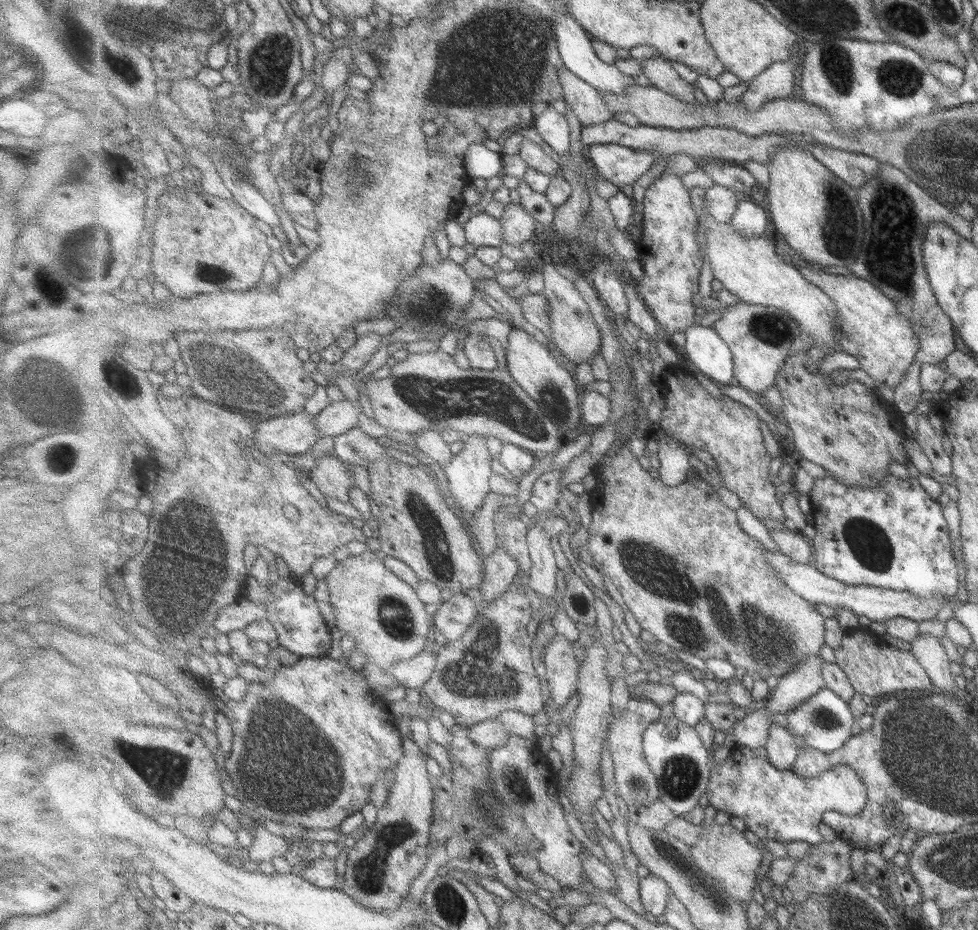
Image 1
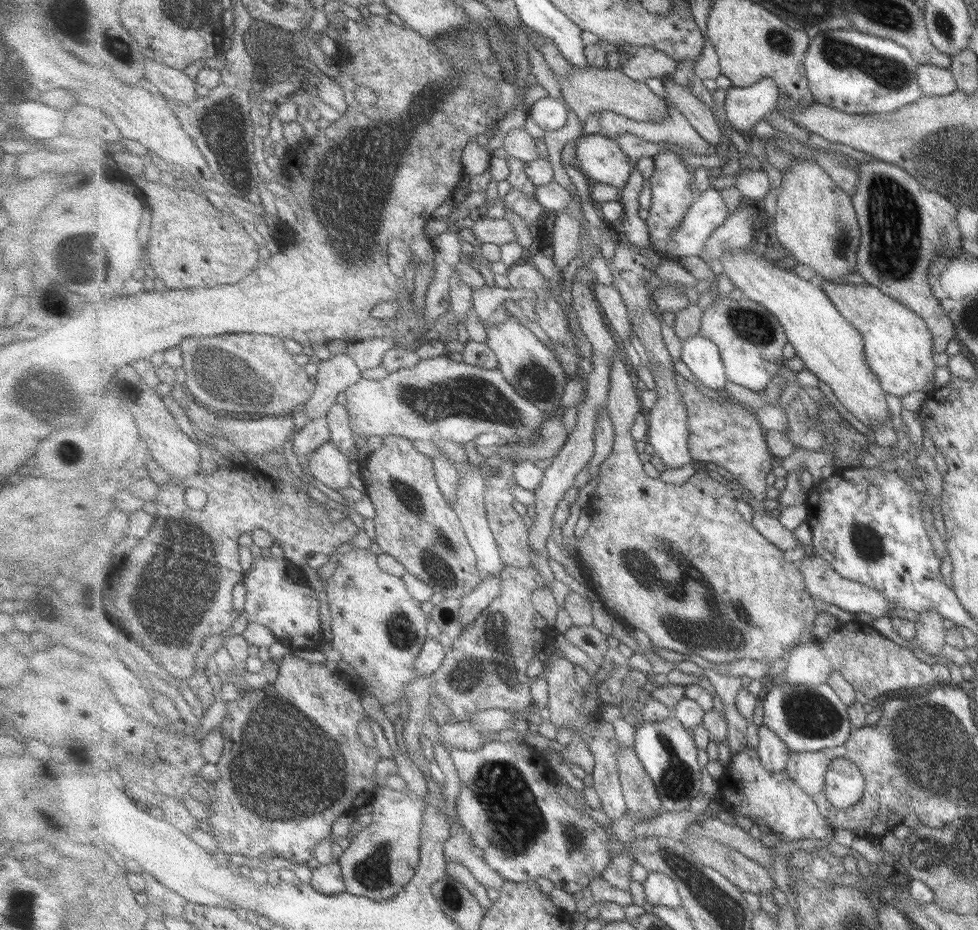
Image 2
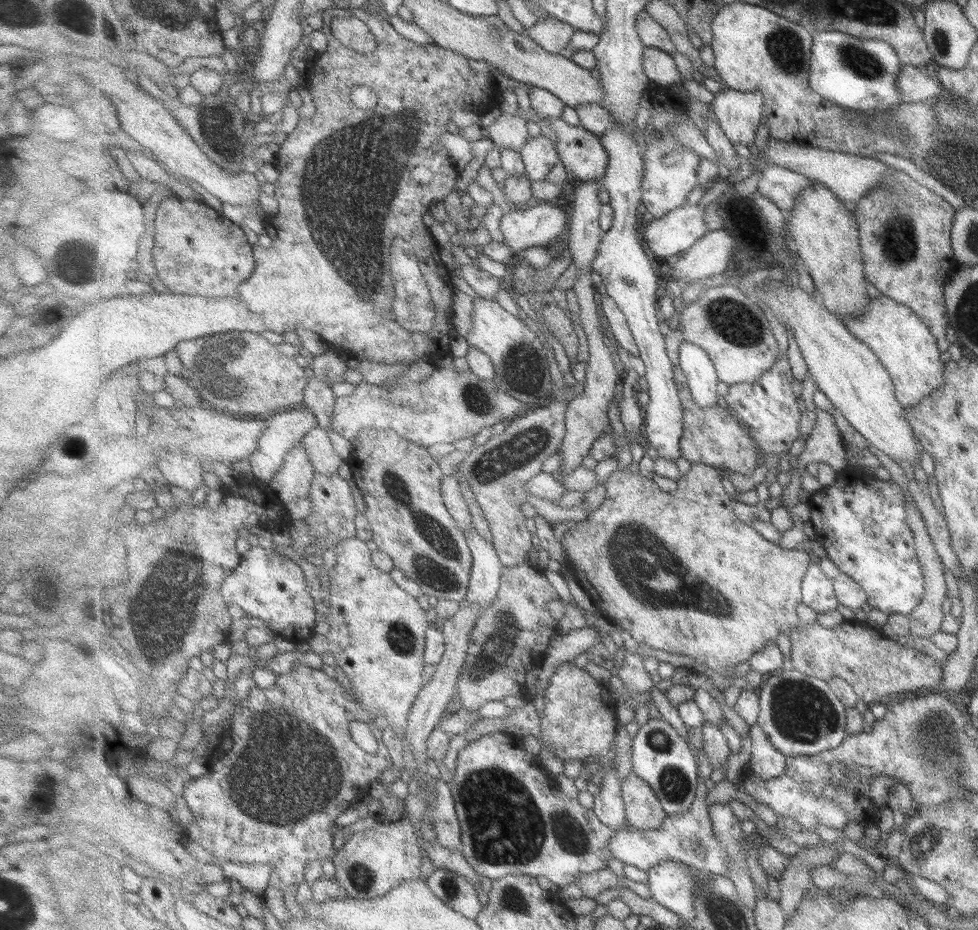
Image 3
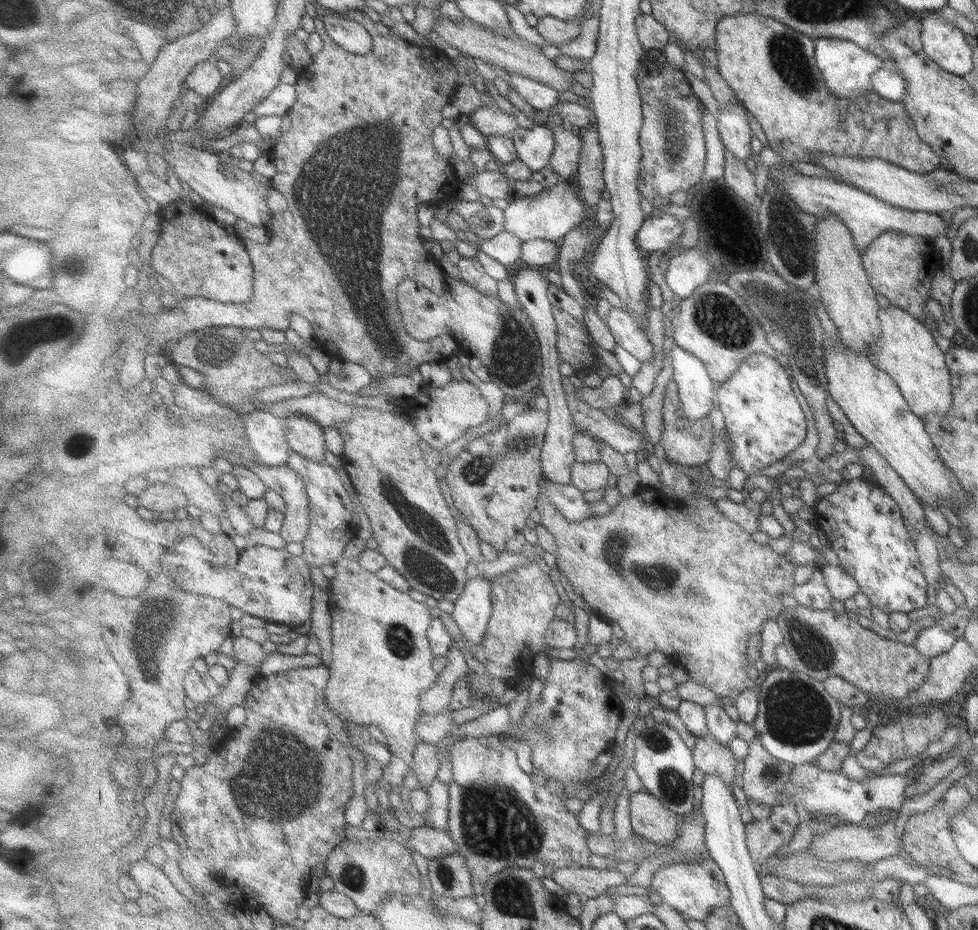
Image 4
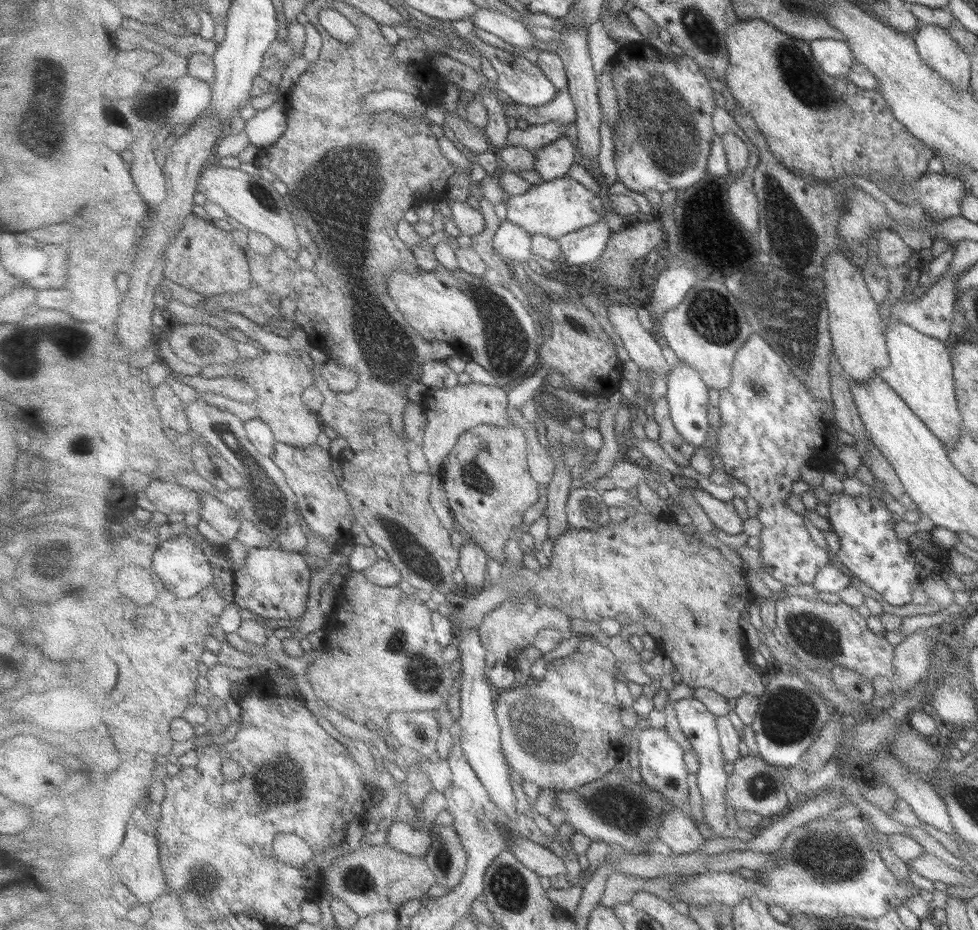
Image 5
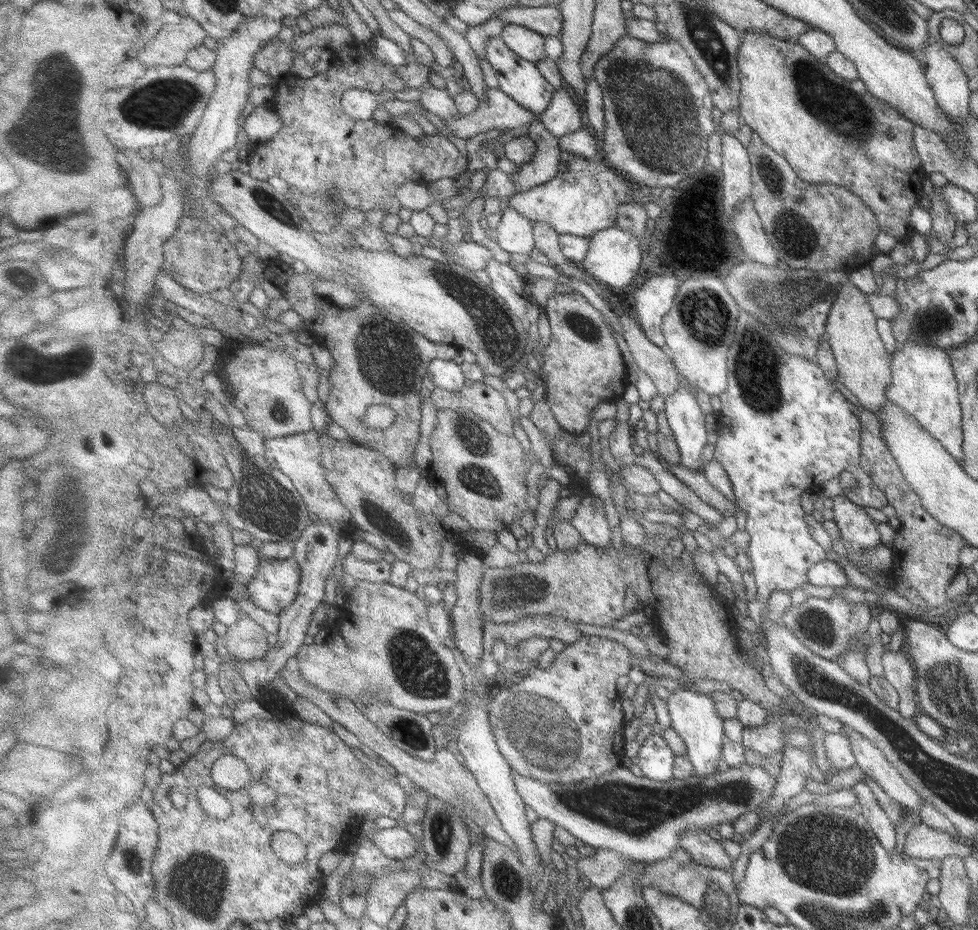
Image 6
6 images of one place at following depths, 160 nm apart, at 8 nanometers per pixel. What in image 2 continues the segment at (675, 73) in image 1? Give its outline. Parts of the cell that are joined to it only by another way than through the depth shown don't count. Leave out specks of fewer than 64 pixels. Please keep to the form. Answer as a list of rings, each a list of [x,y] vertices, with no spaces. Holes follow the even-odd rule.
[[[672,77],[663,78],[666,99],[672,103],[679,112],[682,112],[693,128],[713,145],[721,142],[721,128],[717,122],[717,113],[700,98],[685,90],[683,86],[675,84]]]

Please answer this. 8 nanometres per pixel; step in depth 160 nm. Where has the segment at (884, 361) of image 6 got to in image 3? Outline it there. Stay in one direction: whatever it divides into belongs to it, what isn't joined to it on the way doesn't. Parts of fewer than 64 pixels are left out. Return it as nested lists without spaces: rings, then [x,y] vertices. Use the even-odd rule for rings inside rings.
[[[820,182],[811,183],[798,196],[794,209],[789,211],[788,226],[790,236],[796,242],[795,252],[802,259],[804,266],[814,280],[816,292],[823,306],[835,314],[839,320],[845,322],[849,316],[863,316],[869,308],[869,294],[867,294],[866,267],[862,255],[860,226],[854,212],[827,185]]]

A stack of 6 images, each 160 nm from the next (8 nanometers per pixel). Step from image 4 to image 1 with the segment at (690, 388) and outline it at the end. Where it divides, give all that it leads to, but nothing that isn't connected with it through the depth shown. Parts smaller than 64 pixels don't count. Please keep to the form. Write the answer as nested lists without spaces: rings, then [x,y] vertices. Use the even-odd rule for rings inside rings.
[[[693,326],[686,331],[686,343],[682,349],[682,359],[688,359],[693,365],[713,381],[720,385],[737,385],[735,379],[735,364],[733,352],[730,345],[723,340],[713,327],[703,328],[703,326]]]

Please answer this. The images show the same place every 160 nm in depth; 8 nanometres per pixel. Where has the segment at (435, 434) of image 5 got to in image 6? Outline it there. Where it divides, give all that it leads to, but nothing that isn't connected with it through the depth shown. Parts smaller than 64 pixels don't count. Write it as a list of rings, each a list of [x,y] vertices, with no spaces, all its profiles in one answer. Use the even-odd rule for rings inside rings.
[[[472,382],[457,392],[436,388],[432,394],[436,410],[470,410],[507,436],[513,436],[512,414],[502,391],[482,382]]]

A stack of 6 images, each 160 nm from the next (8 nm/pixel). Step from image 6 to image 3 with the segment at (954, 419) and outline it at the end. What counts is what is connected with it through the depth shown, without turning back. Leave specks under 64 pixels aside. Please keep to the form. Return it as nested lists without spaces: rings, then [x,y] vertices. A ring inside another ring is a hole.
[[[880,295],[872,298],[869,305],[863,316],[845,318],[845,325],[875,352],[887,368],[894,381],[897,400],[907,409],[914,407],[945,384],[946,364],[941,360],[938,340],[931,334],[929,326],[905,304]]]

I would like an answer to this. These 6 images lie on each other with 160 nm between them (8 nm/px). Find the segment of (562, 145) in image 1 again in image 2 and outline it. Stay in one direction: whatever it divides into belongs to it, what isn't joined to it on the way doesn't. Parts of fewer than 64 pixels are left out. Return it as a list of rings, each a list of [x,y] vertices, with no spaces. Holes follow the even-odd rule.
[[[548,96],[537,100],[528,112],[541,129],[553,132],[567,124],[570,109],[566,103]]]

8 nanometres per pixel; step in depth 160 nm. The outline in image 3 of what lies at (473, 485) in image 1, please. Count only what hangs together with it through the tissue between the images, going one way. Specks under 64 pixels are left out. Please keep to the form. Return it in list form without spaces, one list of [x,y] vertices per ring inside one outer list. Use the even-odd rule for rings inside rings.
[[[474,526],[466,532],[466,537],[474,560],[470,591],[462,603],[478,604],[485,610],[497,598],[505,566],[494,544],[485,540]]]

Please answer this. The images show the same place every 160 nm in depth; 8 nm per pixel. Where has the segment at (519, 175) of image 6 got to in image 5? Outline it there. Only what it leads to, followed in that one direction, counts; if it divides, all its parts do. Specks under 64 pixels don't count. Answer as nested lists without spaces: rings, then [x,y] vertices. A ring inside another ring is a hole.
[[[567,137],[544,146],[541,152],[536,153],[534,170],[537,171],[545,181],[551,181],[566,176],[573,168],[573,164],[579,159],[578,148]]]

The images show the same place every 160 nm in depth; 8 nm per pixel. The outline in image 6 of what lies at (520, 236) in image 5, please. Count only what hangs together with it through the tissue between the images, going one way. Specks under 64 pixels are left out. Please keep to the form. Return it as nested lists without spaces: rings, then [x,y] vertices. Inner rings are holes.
[[[505,205],[502,218],[495,232],[500,247],[511,254],[531,254],[536,247],[534,222]]]

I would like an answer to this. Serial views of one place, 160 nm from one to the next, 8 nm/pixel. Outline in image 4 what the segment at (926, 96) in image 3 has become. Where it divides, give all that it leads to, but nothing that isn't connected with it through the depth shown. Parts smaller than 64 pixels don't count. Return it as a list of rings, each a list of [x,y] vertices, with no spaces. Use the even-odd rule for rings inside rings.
[[[886,61],[882,70],[872,76],[873,90],[879,96],[895,102],[904,102],[907,79],[896,69],[896,64]]]

